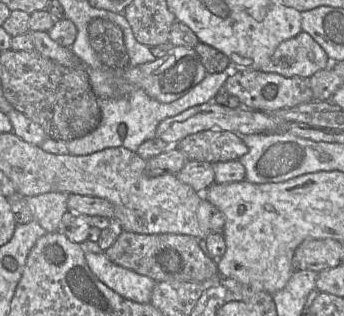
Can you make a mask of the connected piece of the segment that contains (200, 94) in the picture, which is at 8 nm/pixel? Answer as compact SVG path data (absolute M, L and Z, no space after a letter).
M230 63L229 67L223 72L207 73L205 78L188 93L169 103L155 100L142 89L132 90L114 99L100 99L100 124L89 134L65 142L65 153L71 155L88 155L111 147L124 147L137 152L139 146L144 141L156 137L156 129L161 121L176 116L193 106L213 101L216 94L220 90L223 90L224 83L228 77L237 72Z

